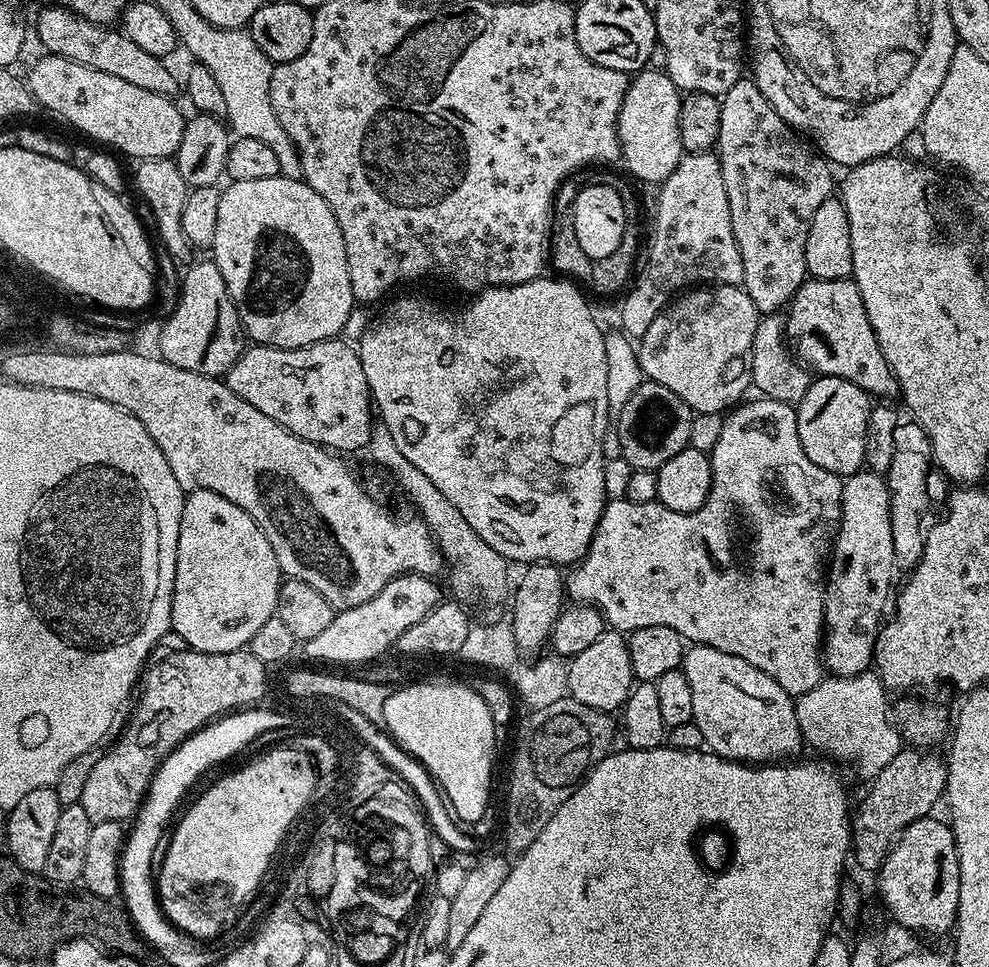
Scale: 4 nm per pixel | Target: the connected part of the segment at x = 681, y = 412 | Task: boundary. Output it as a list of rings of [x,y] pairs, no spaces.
[[[645,379],[630,395],[615,424],[622,457],[634,470],[655,472],[657,468],[670,462],[674,454],[688,447],[693,415],[692,408],[686,406],[686,402],[682,402],[682,398],[674,394],[674,390],[666,390],[666,386]]]

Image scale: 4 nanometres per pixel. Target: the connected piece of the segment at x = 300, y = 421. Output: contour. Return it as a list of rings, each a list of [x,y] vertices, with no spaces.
[[[343,338],[301,348],[252,344],[230,366],[226,383],[238,398],[250,402],[254,410],[262,410],[266,418],[274,418],[278,426],[298,438],[340,454],[367,449],[374,425],[372,395],[359,351]]]

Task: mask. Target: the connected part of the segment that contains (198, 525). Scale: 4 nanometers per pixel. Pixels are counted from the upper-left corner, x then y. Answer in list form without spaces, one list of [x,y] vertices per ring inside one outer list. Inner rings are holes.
[[[199,488],[185,495],[184,505],[182,506],[182,522],[178,526],[178,554],[176,555],[174,594],[172,595],[171,631],[173,633],[177,632],[188,643],[185,645],[191,651],[213,652],[214,654],[241,651],[250,642],[250,638],[254,638],[255,632],[264,625],[266,618],[274,615],[281,579],[280,563],[266,538],[266,534],[262,534],[262,530],[256,525],[254,518],[250,518],[250,514],[246,514],[246,510],[242,510],[242,506],[234,506],[234,502],[226,502],[226,498],[222,498],[222,494],[214,494],[205,488]]]

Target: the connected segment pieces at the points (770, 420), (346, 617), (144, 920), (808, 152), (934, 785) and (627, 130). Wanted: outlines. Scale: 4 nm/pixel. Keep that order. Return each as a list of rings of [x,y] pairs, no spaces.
[[[755,399],[735,405],[724,416],[722,434],[718,434],[718,442],[712,447],[710,453],[712,493],[708,495],[703,506],[696,512],[675,512],[659,502],[635,504],[625,498],[609,499],[604,505],[604,513],[599,526],[596,527],[592,544],[588,547],[588,553],[567,573],[566,596],[569,601],[577,605],[600,609],[605,625],[617,632],[627,634],[634,630],[642,630],[642,626],[670,626],[678,630],[678,634],[693,645],[705,644],[714,650],[734,654],[734,658],[742,658],[750,662],[750,666],[758,666],[762,674],[770,674],[770,678],[774,678],[774,682],[778,682],[782,690],[786,690],[789,696],[795,698],[806,694],[806,690],[814,690],[814,686],[818,686],[818,682],[826,676],[822,659],[824,630],[822,565],[829,559],[836,539],[836,531],[840,529],[844,486],[841,477],[835,476],[833,472],[822,470],[822,466],[814,466],[814,462],[806,458],[802,450],[802,442],[798,438],[796,409],[789,401]]]
[[[400,573],[386,584],[370,601],[361,606],[341,609],[332,617],[329,626],[317,637],[305,641],[302,646],[308,657],[322,662],[362,666],[377,661],[398,637],[414,623],[420,622],[430,610],[441,603],[440,588],[430,576],[416,573]]]
[[[256,710],[229,712],[228,715],[212,721],[205,728],[199,728],[192,736],[186,737],[176,745],[174,751],[160,763],[160,769],[152,775],[152,785],[148,788],[148,794],[145,796],[139,812],[131,821],[130,831],[124,842],[124,851],[120,853],[120,891],[123,907],[129,915],[135,931],[149,945],[153,944],[156,938],[164,940],[162,944],[166,944],[166,940],[172,940],[172,931],[176,928],[158,903],[158,888],[154,883],[154,861],[157,859],[158,849],[165,839],[164,827],[167,826],[172,811],[179,806],[180,799],[188,792],[188,787],[203,772],[208,772],[215,764],[220,764],[223,760],[238,755],[247,744],[254,743],[259,736],[261,739],[286,721],[283,712],[279,716],[275,716],[271,710],[252,711]]]
[[[741,78],[738,82],[734,82],[734,86],[730,86],[730,90],[726,90],[720,97],[720,109],[722,110],[722,122],[718,126],[715,151],[720,157],[722,182],[726,182],[726,202],[730,202],[730,226],[734,230],[734,242],[738,242],[738,254],[742,254],[742,278],[744,279],[742,287],[744,293],[750,298],[750,302],[754,302],[757,312],[776,314],[787,309],[792,302],[792,295],[804,285],[805,280],[809,279],[806,266],[806,234],[810,234],[810,222],[814,219],[818,206],[822,206],[822,202],[826,202],[833,195],[832,171],[834,168],[805,137],[783,120],[778,114],[778,110],[774,110],[774,106],[770,106],[770,102],[766,102],[766,94],[762,94],[762,90],[758,90],[755,80]]]
[[[916,746],[901,747],[898,755],[877,776],[871,777],[872,789],[865,794],[860,809],[857,812],[855,809],[852,816],[852,852],[854,853],[854,860],[856,856],[857,862],[862,867],[878,870],[885,858],[888,857],[888,852],[893,844],[904,835],[904,828],[910,826],[916,820],[921,820],[923,816],[929,815],[933,811],[932,807],[939,800],[941,803],[947,781],[948,765],[941,753],[939,756],[936,750],[921,750]]]
[[[641,70],[631,77],[618,114],[616,129],[620,139],[620,155],[634,175],[648,184],[663,184],[685,155],[678,134],[678,110],[682,93],[664,70]]]

